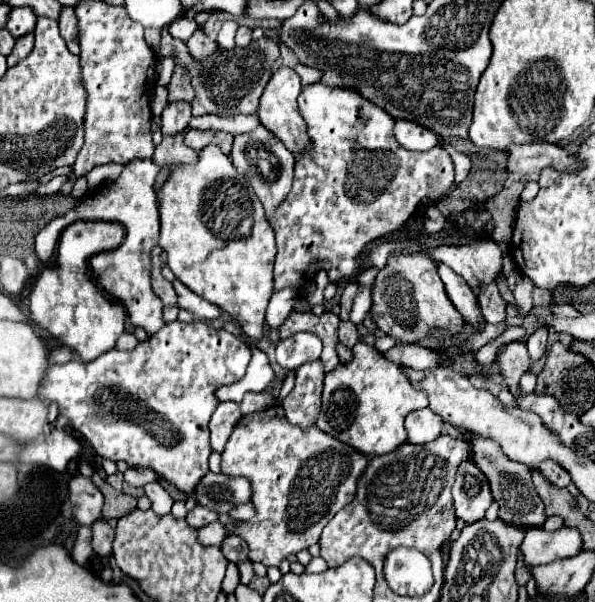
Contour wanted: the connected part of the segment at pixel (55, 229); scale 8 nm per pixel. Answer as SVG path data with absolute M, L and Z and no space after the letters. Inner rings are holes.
M135 159L123 169L123 173L105 185L95 195L79 201L69 213L55 217L49 221L35 237L35 253L43 263L49 263L55 255L59 235L75 221L113 221L127 229L125 241L117 249L94 255L90 258L91 275L99 287L111 293L115 299L123 301L133 325L143 327L147 335L157 333L163 321L163 303L153 293L149 283L149 269L151 269L151 249L159 241L159 207L155 195L155 181L163 167L155 165L151 159Z

